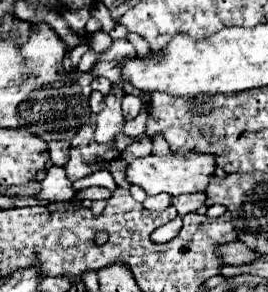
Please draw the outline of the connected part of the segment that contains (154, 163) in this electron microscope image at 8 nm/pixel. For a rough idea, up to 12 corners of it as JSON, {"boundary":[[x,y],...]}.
{"boundary":[[207,153],[147,155],[125,179],[147,195],[205,191],[215,171]]}

